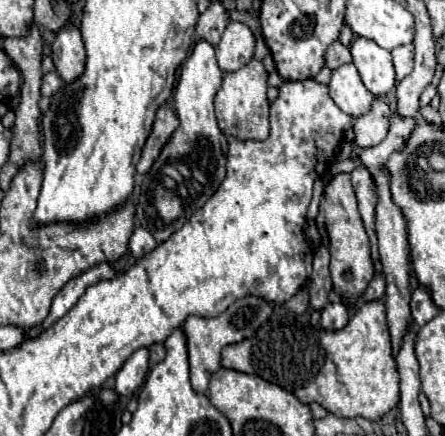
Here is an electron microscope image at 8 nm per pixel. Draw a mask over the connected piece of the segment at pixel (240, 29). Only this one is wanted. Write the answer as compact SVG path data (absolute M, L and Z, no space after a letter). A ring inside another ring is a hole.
M230 21L216 45L216 59L222 71L236 71L244 67L254 55L254 35L248 25Z

